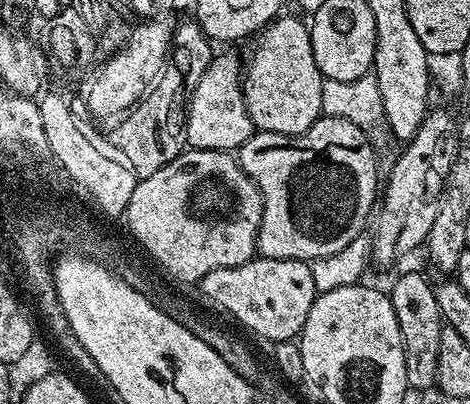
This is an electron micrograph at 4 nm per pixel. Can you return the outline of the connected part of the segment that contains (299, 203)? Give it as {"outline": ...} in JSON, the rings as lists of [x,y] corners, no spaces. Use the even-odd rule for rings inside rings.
{"outline":[[[322,115],[307,131],[299,135],[255,130],[250,139],[238,148],[238,164],[262,194],[262,220],[258,230],[257,249],[261,258],[313,261],[330,257],[334,253],[340,253],[350,241],[367,230],[366,218],[369,215],[371,218],[376,207],[380,175],[378,179],[374,147],[366,140],[366,135],[367,132],[352,121]]]}

